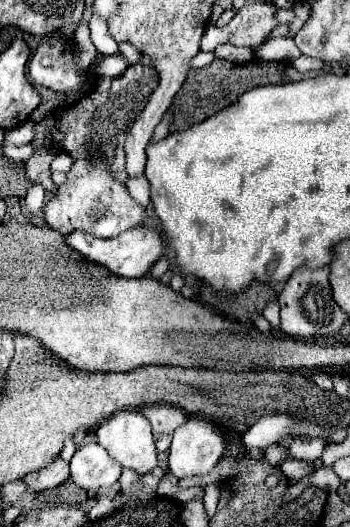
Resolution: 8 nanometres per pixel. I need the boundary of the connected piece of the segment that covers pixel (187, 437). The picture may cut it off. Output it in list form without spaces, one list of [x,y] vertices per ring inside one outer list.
[[[187,419],[173,435],[169,471],[177,479],[207,475],[219,463],[225,443],[219,431],[203,419]]]

